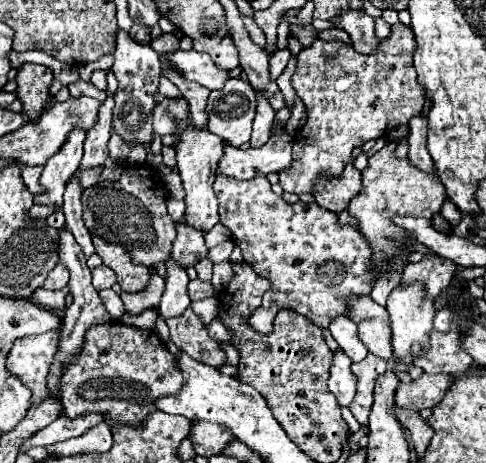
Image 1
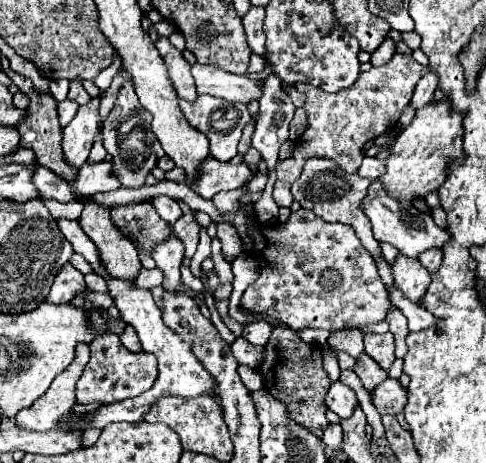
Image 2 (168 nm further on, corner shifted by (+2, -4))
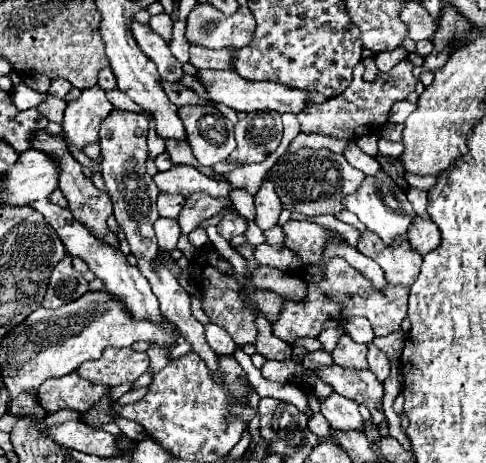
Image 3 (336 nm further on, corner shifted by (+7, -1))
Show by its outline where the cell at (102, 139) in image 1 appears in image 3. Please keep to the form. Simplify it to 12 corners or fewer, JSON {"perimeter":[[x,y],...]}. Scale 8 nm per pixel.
{"perimeter":[[110,67],[98,75],[98,87],[104,91],[116,87]]}

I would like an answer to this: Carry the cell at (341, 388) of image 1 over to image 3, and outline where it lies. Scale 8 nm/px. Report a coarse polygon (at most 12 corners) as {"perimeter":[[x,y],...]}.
{"perimeter":[[330,395],[322,415],[332,431],[362,431],[354,401]]}

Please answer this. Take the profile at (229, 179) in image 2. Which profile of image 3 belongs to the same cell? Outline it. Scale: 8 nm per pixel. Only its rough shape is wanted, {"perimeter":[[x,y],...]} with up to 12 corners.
{"perimeter":[[188,165],[156,173],[160,193],[184,197],[206,191],[230,195],[226,181],[214,181]]}

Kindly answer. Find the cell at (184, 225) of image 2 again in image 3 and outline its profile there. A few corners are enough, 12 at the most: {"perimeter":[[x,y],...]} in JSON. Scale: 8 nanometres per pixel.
{"perimeter":[[204,191],[186,199],[178,217],[188,235],[202,221],[232,205],[230,197]]}

